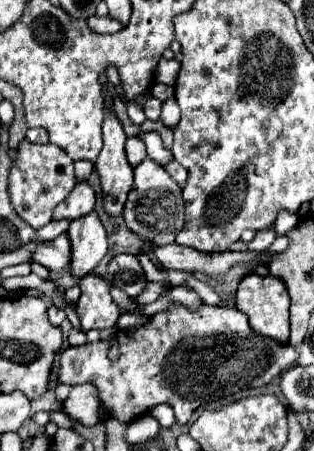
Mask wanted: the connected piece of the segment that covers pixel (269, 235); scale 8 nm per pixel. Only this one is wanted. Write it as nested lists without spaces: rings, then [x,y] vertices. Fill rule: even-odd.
[[[270,229],[270,231],[260,231],[260,233],[256,233],[256,237],[254,237],[254,241],[250,243],[250,245],[244,245],[244,243],[236,243],[234,247],[230,247],[230,249],[236,249],[236,251],[264,251],[264,249],[268,249],[270,245],[272,245],[272,241],[276,239],[276,235],[274,235],[274,229]]]

